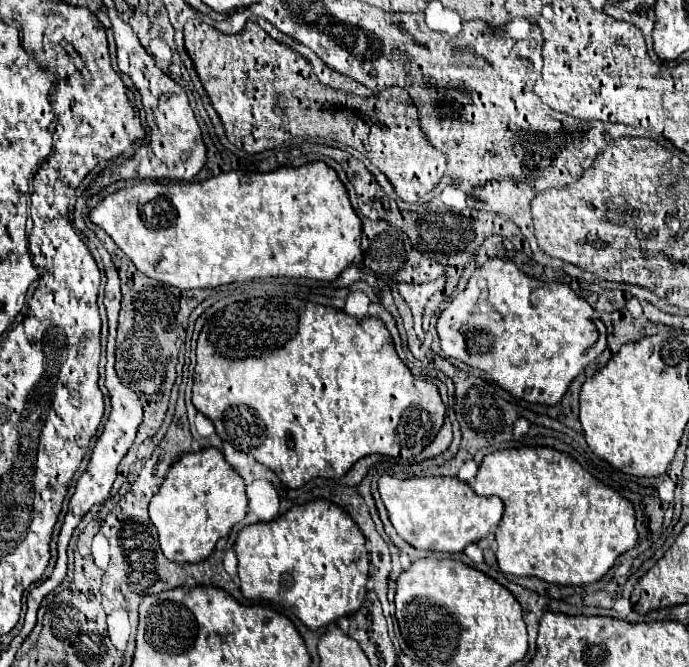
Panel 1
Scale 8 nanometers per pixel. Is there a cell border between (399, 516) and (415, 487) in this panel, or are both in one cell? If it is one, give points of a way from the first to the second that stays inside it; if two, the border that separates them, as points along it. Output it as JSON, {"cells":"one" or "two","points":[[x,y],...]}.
{"cells":"one","points":[[402,500]]}

